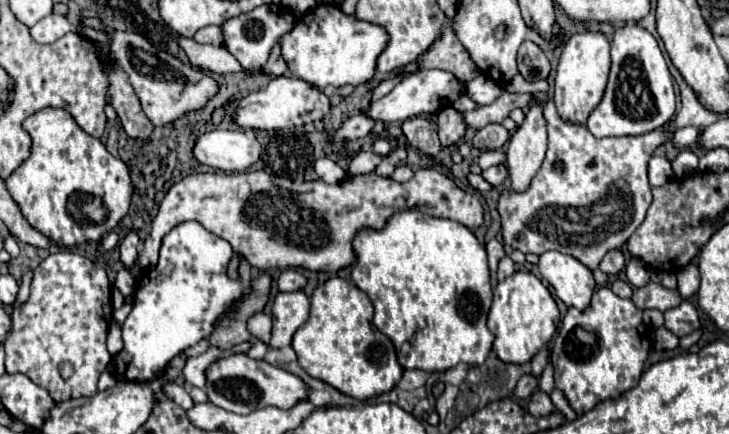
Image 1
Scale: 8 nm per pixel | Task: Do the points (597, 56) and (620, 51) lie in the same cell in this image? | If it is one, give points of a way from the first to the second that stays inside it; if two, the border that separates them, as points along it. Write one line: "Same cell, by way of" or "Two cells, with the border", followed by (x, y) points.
Two cells, with the border (586, 125), (589, 116), (601, 103), (606, 85), (608, 84), (612, 64), (610, 36)

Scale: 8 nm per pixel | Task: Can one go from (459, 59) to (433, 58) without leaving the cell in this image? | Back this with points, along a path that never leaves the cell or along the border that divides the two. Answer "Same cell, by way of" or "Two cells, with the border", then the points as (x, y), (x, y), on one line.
Same cell, by way of (446, 63)

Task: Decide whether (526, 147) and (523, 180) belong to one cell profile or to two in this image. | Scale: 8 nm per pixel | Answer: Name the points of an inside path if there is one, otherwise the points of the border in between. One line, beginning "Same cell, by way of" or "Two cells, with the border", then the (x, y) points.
Same cell, by way of (520, 162)

